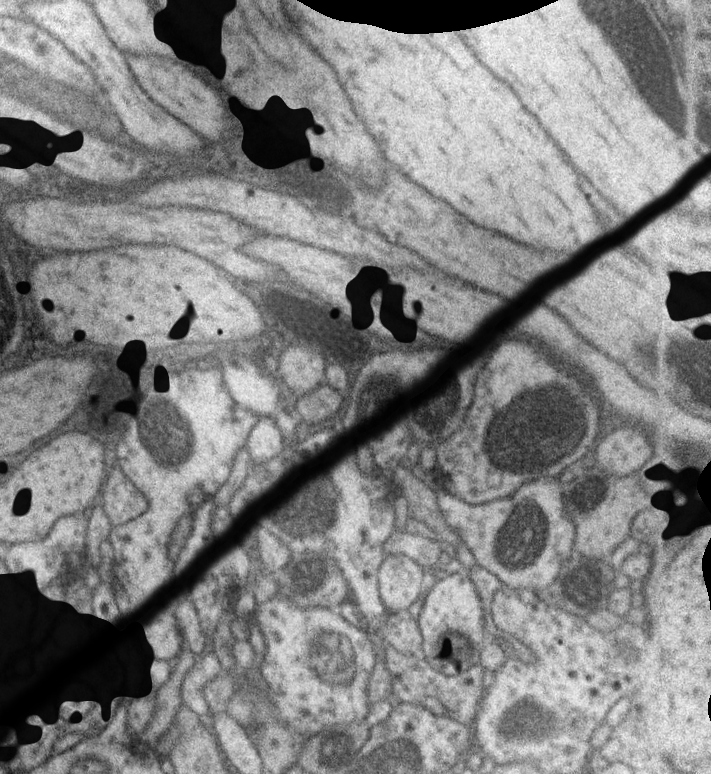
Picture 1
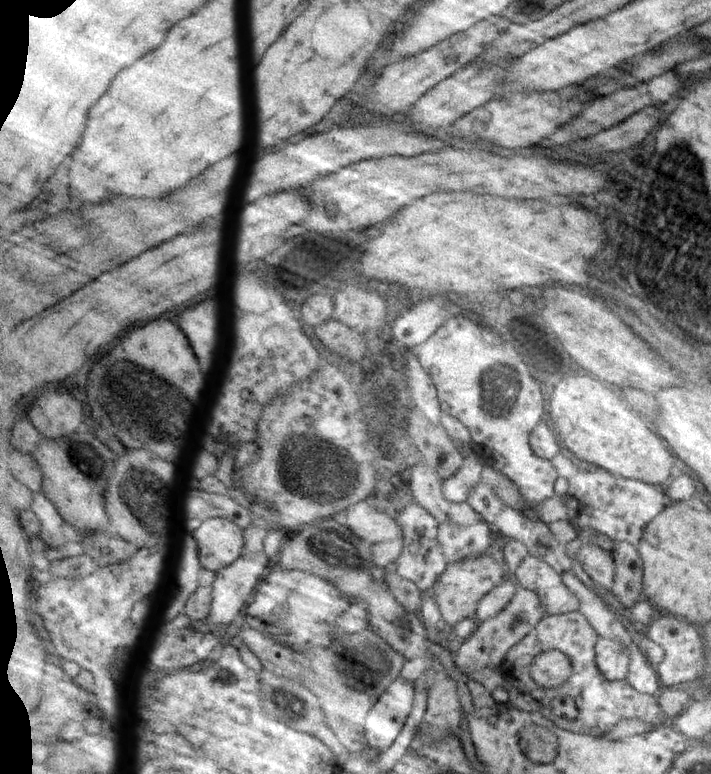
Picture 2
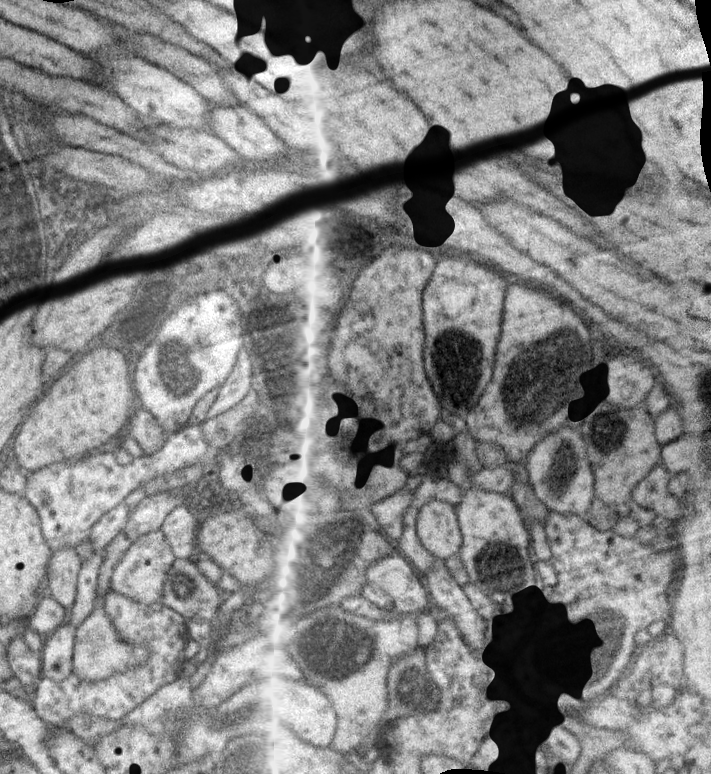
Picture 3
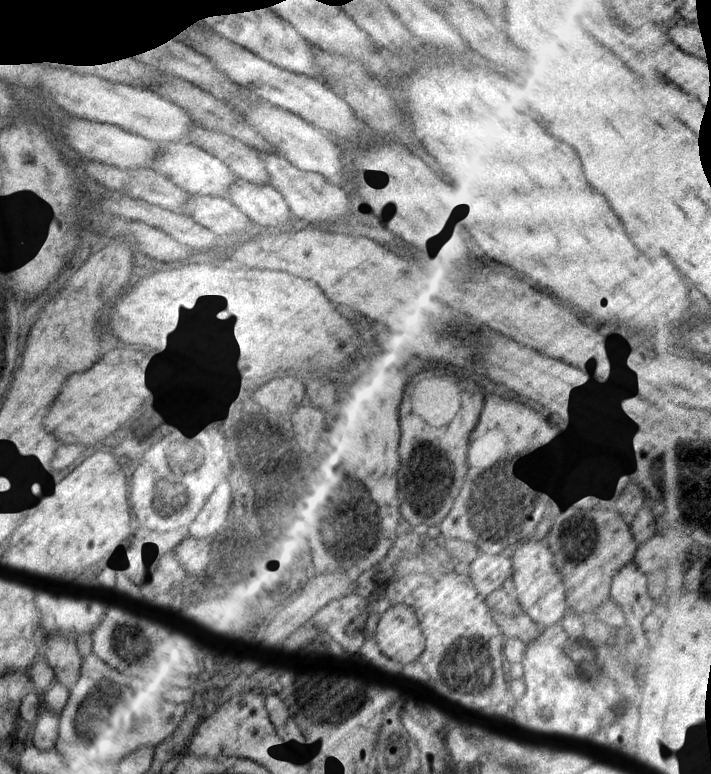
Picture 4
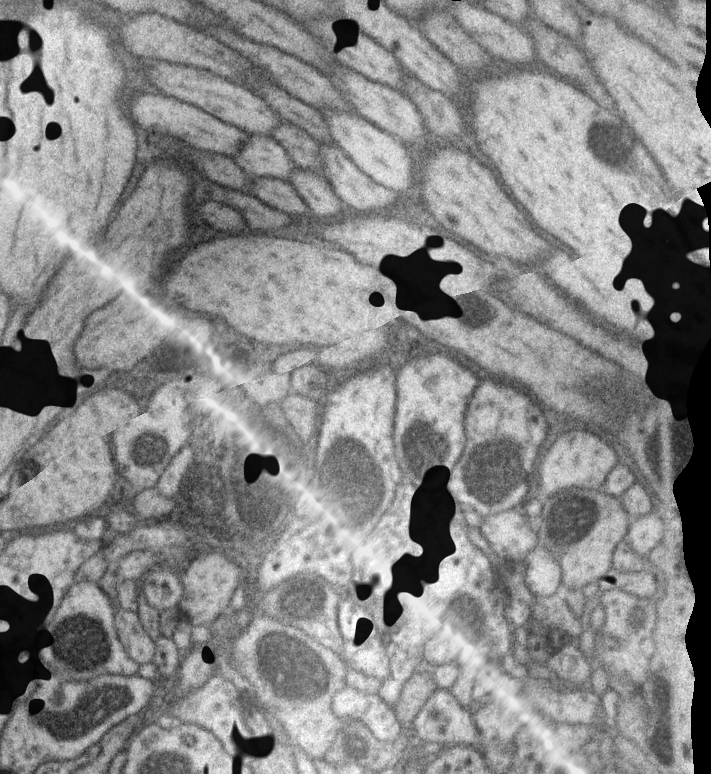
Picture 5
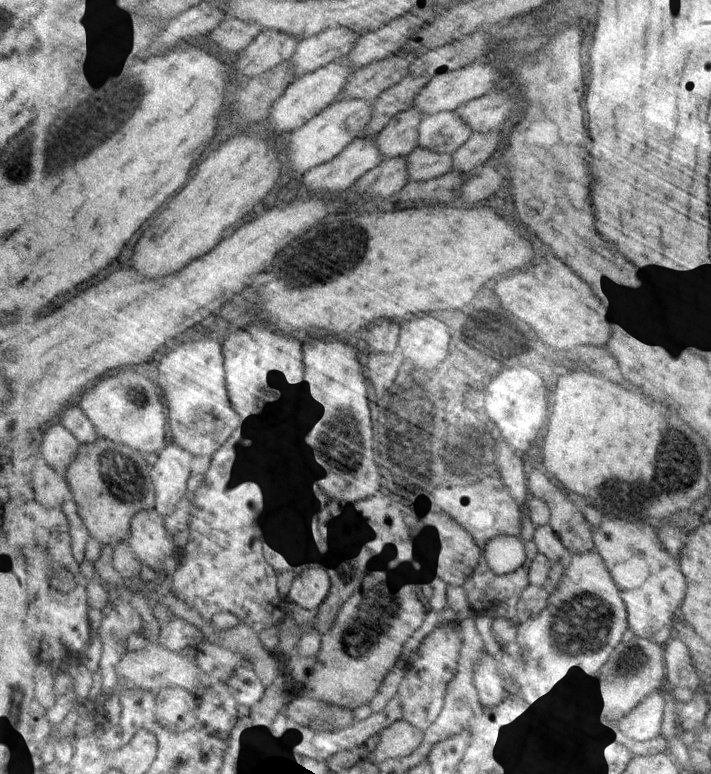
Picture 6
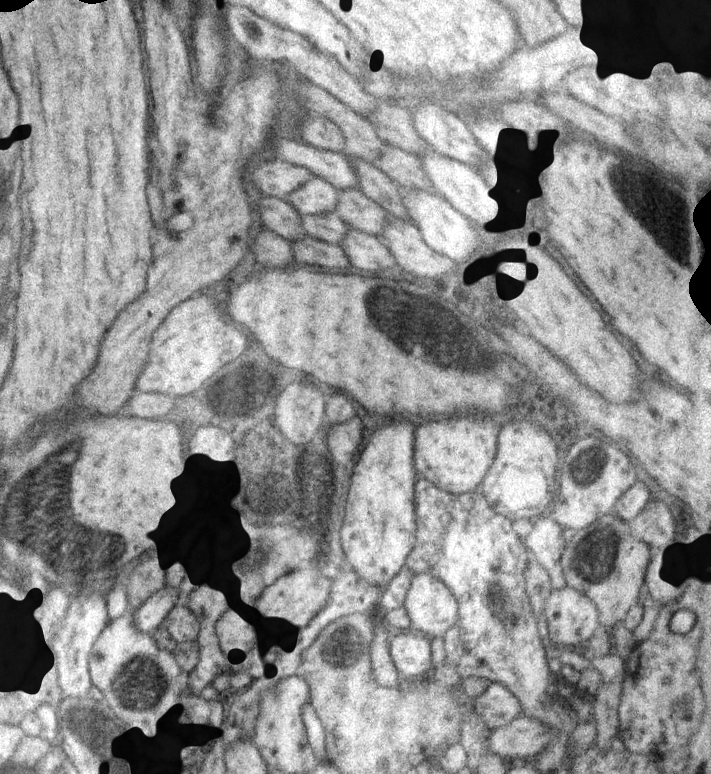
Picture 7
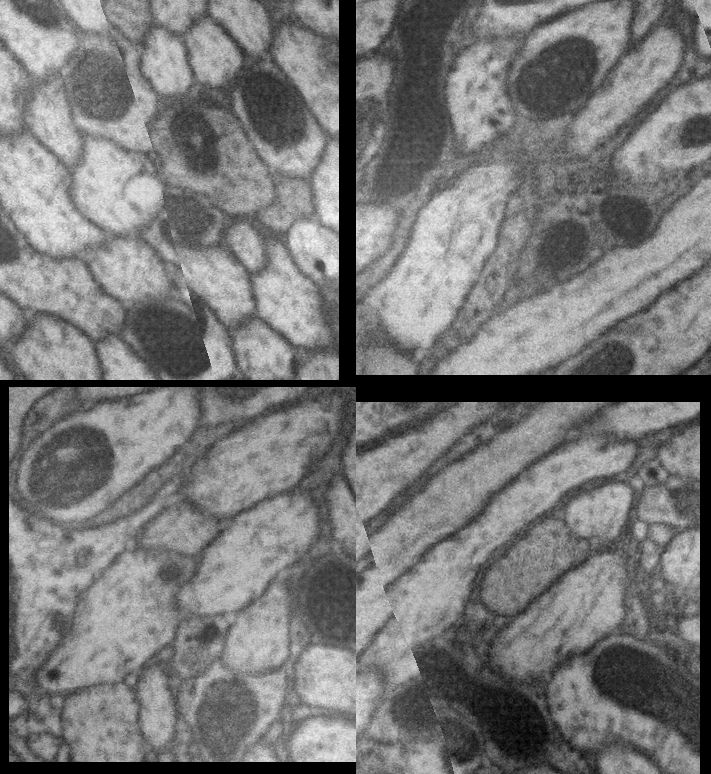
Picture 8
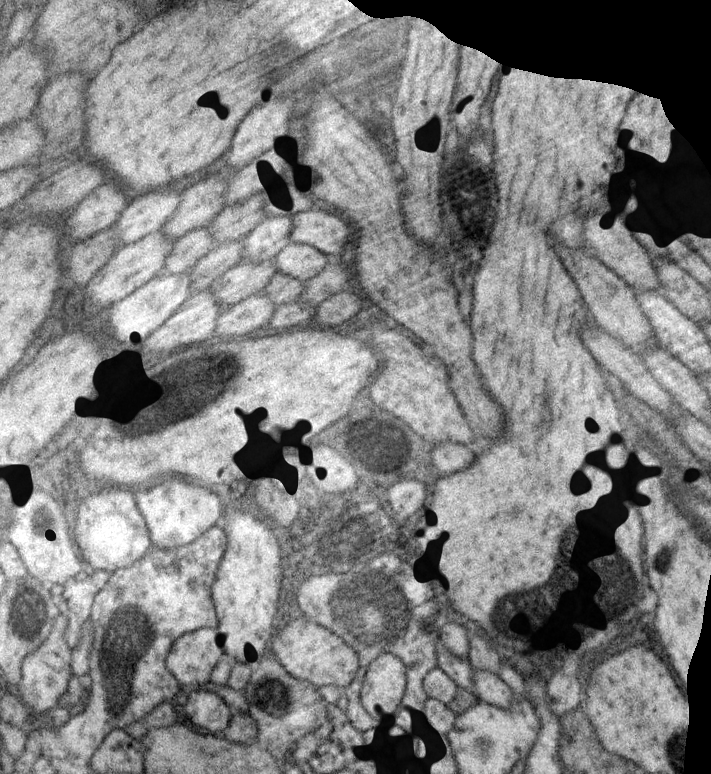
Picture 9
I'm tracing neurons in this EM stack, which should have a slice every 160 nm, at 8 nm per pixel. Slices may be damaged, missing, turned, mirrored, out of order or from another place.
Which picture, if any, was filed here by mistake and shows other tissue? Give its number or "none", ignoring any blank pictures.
8

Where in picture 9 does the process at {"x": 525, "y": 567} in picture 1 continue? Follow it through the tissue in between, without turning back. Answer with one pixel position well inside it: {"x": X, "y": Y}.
{"x": 47, "y": 675}

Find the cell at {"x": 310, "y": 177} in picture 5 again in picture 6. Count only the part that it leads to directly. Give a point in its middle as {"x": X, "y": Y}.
{"x": 385, "y": 182}

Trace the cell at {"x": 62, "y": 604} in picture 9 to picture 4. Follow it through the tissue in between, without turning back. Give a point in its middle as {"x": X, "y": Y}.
{"x": 487, "y": 573}

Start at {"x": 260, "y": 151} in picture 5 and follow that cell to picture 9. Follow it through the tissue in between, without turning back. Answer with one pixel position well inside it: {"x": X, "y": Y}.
{"x": 301, "y": 262}

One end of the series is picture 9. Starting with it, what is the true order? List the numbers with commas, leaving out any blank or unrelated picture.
9, 7, 6, 5, 4, 3, 2, 1

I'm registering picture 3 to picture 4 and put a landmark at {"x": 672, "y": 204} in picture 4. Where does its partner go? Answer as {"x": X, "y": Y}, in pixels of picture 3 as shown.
{"x": 684, "y": 112}

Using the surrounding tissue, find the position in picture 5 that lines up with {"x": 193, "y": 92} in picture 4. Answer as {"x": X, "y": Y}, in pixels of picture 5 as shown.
{"x": 218, "y": 58}

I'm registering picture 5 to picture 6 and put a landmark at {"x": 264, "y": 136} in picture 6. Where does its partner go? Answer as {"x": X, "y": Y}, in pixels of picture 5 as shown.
{"x": 463, "y": 179}

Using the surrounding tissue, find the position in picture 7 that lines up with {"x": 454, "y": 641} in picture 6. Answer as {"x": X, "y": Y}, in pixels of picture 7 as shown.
{"x": 262, "y": 696}

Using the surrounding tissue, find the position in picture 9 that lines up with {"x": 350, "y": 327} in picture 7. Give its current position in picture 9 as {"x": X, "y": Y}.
{"x": 278, "y": 379}

